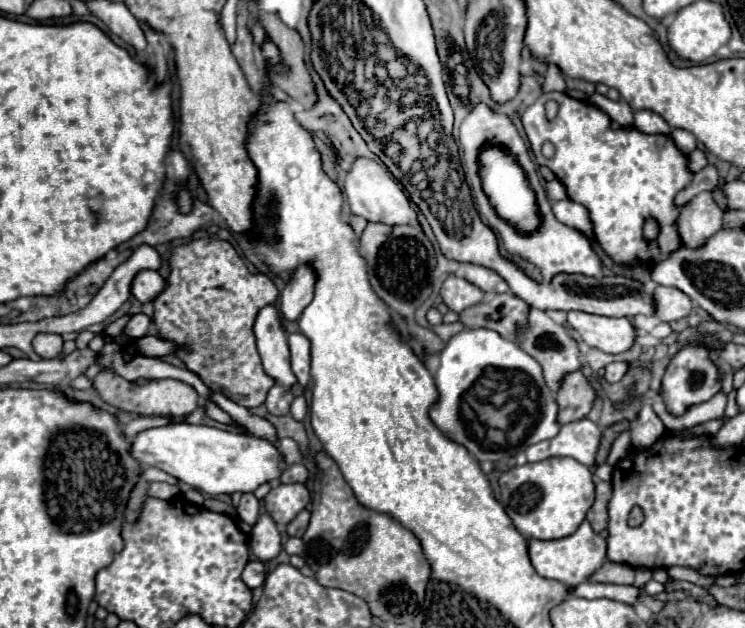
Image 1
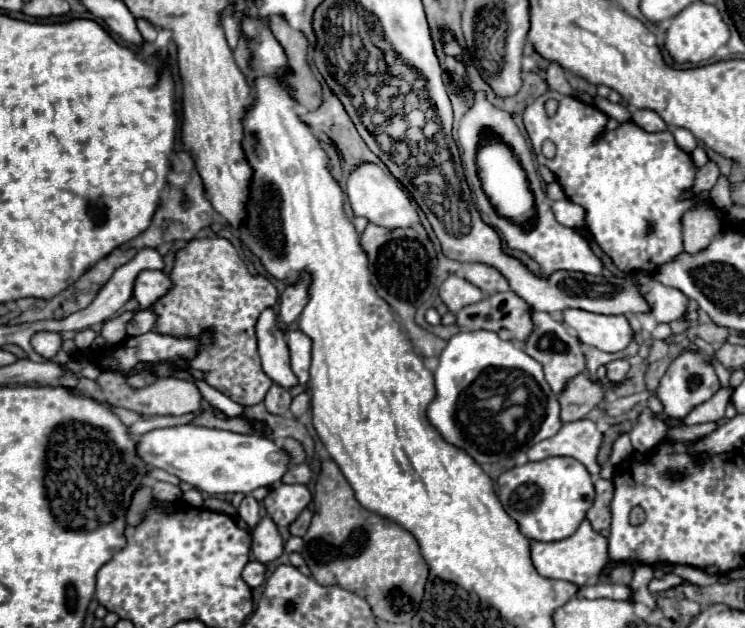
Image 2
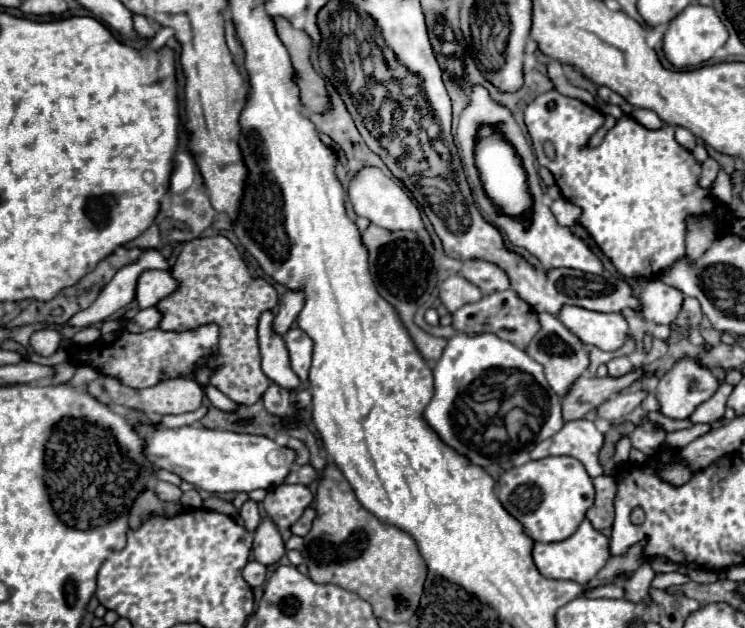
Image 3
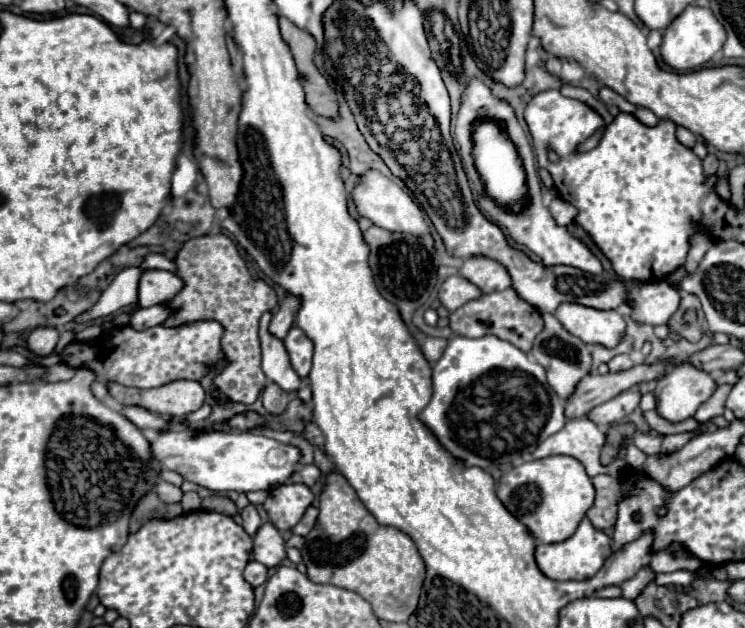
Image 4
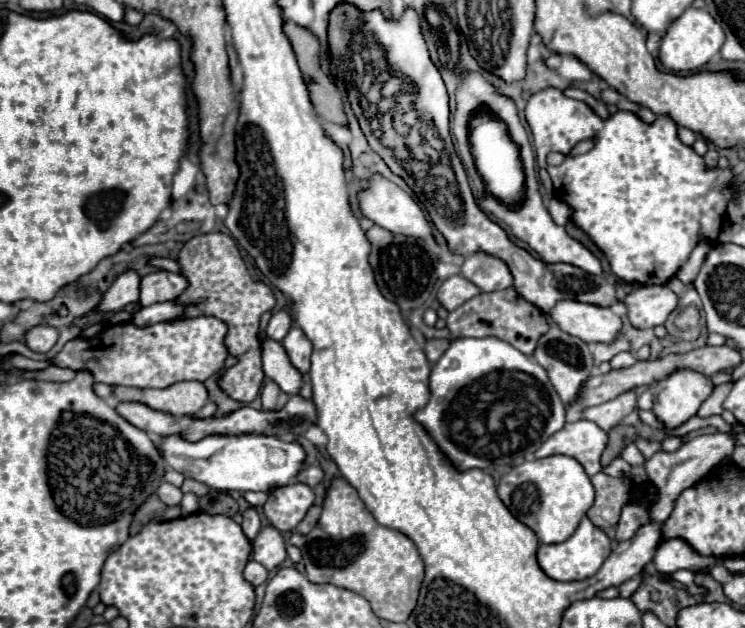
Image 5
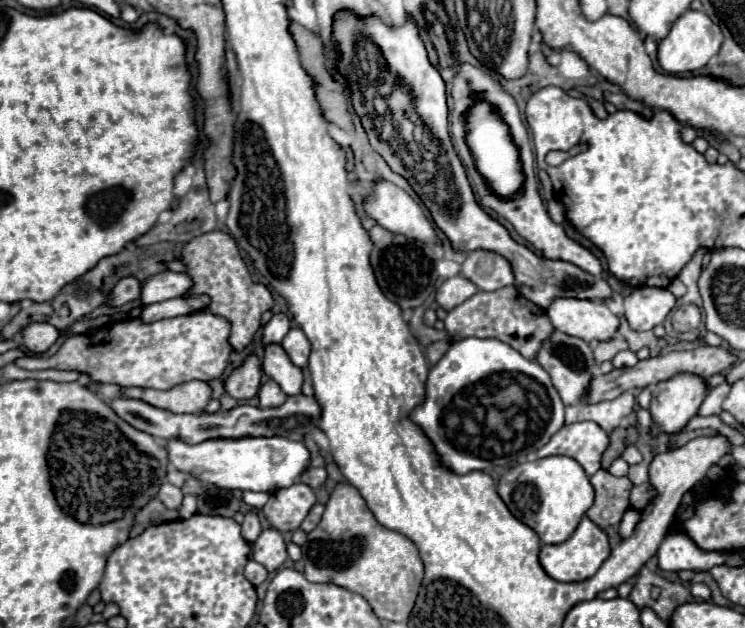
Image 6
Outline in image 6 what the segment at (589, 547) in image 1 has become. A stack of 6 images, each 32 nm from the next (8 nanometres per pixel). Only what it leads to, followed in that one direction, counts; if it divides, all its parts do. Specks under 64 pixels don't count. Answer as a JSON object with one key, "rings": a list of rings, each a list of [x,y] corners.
{"rings":[[[588,516],[582,518],[576,532],[566,542],[540,548],[542,568],[546,570],[546,574],[550,578],[560,580],[560,582],[580,582],[580,580],[586,580],[586,578],[594,576],[608,556],[610,556],[608,536],[596,524],[592,524],[592,520]]]}

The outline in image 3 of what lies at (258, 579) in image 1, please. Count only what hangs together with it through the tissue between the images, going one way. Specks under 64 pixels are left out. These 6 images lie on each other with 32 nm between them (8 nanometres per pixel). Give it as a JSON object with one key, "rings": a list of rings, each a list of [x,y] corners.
{"rings":[[[252,560],[252,562],[248,562],[248,564],[244,566],[242,576],[244,576],[244,580],[246,580],[252,588],[262,586],[264,580],[266,580],[266,566],[260,564],[260,562],[256,562],[256,560]]]}

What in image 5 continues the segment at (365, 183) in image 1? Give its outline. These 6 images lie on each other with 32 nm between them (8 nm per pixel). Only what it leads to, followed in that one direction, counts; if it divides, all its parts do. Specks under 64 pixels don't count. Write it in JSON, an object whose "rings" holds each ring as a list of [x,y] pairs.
{"rings":[[[370,174],[370,178],[366,180],[366,188],[358,190],[358,202],[360,202],[360,212],[370,218],[374,224],[394,232],[394,234],[404,234],[404,236],[416,236],[416,238],[426,238],[432,236],[430,224],[426,222],[426,216],[422,212],[422,208],[404,192],[400,190],[400,186],[396,186],[394,182],[390,182],[388,178],[384,178],[382,174]]]}

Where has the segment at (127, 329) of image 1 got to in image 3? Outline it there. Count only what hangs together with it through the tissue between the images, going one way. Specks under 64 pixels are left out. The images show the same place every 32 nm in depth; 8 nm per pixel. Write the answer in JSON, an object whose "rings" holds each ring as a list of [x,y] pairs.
{"rings":[[[146,308],[146,310],[138,310],[138,314],[132,320],[128,320],[126,330],[132,334],[140,334],[156,328],[158,322],[160,322],[160,312],[156,308]]]}

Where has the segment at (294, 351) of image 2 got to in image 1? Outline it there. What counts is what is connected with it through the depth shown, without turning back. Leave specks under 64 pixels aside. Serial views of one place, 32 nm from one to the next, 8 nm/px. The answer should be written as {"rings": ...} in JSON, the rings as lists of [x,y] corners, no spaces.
{"rings":[[[290,334],[288,336],[290,352],[292,352],[292,372],[298,378],[300,386],[310,382],[310,344],[304,334]]]}

